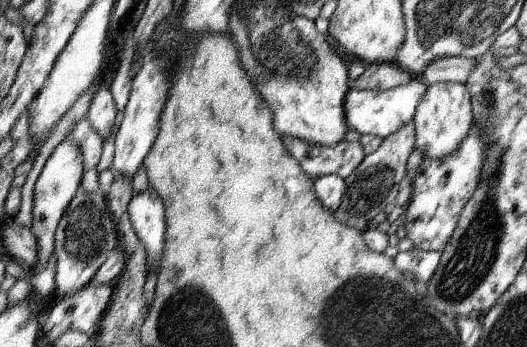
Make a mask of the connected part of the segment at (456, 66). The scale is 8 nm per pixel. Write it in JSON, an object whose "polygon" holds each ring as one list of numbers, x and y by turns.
{"polygon":[[443,56,423,70,422,79,425,85,441,82,465,83,475,66,476,59,465,56]]}

